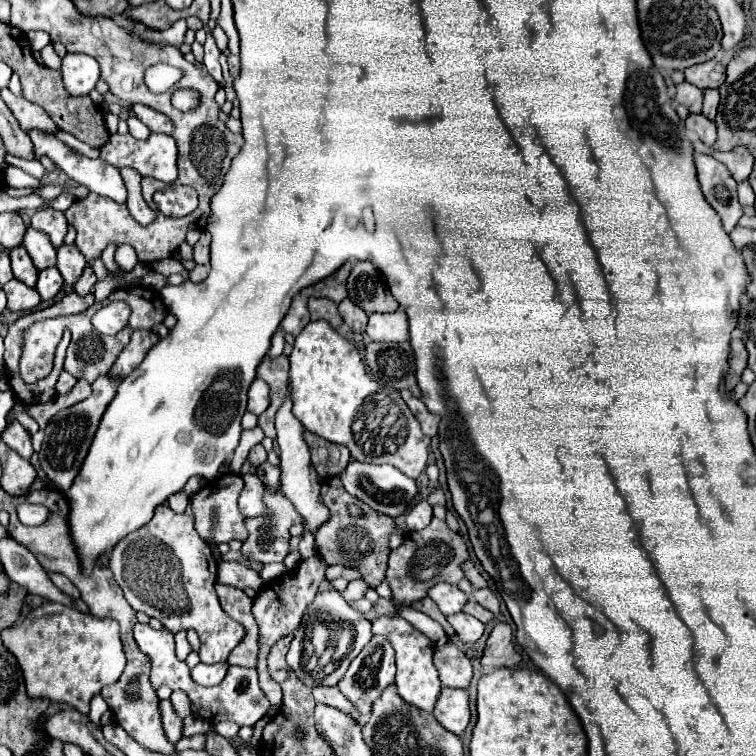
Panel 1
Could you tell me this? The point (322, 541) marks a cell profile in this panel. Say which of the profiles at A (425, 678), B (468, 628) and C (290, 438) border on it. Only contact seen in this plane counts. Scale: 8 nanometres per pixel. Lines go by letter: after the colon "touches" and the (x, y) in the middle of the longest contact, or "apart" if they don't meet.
A: apart
B: apart
C: touches (327, 518)

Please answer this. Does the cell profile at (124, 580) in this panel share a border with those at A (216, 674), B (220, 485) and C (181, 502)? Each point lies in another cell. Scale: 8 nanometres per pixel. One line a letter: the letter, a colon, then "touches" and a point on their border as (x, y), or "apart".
A: touches (214, 663)
B: touches (201, 536)
C: touches (171, 508)

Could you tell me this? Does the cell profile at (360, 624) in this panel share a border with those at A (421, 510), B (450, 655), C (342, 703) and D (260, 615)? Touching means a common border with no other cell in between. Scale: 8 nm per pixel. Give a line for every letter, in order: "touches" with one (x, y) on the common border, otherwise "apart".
A: apart
B: apart
C: touches (324, 685)
D: touches (303, 613)

